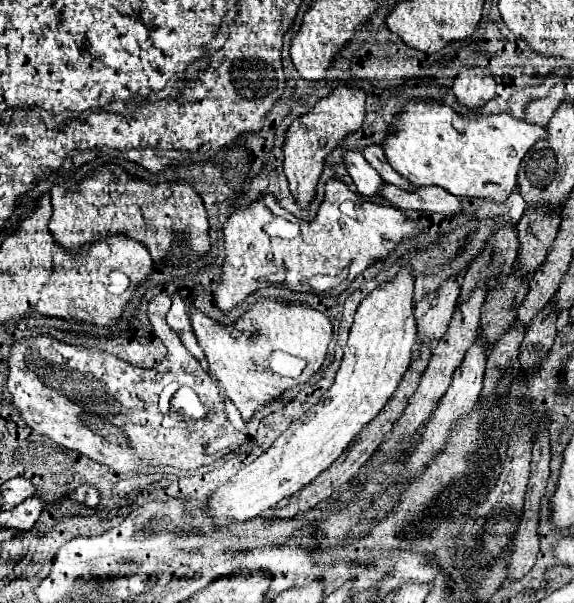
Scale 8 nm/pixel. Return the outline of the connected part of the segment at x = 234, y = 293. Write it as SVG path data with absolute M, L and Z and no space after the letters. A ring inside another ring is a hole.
M329 178L325 182L325 196L323 202L319 204L317 216L311 222L305 222L297 216L293 216L289 210L275 206L279 204L279 200L273 194L263 194L261 198L257 198L255 202L247 204L245 208L239 208L235 204L229 206L229 216L225 220L223 226L223 234L225 234L225 262L221 266L221 282L215 293L215 304L219 310L227 312L231 310L235 304L243 302L251 292L255 292L255 282L261 280L269 280L269 282L283 282L287 286L293 286L293 282L301 282L301 278L309 278L315 276L319 272L323 274L335 274L337 268L345 266L349 260L353 260L353 278L357 274L361 274L373 260L387 256L403 236L413 236L417 234L417 224L413 220L409 220L401 210L393 208L393 206L381 206L375 202L365 200L363 196L355 194L349 190L349 186L339 180L339 178ZM269 206L269 210L281 214L283 218L295 222L301 226L301 236L299 240L283 240L283 238L271 238L265 232L265 224L269 222L269 210L265 208Z

